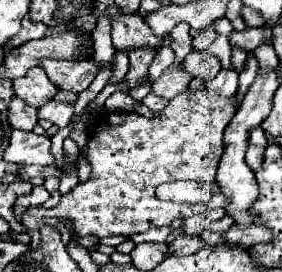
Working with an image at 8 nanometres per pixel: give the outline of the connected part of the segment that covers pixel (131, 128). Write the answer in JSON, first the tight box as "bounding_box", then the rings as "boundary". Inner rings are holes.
{"bounding_box":[25,86,235,238],"boundary":[[[207,86],[199,92],[191,92],[185,90],[183,94],[175,96],[169,100],[169,104],[157,112],[157,118],[145,118],[139,116],[135,112],[107,112],[103,116],[97,116],[91,122],[91,134],[85,146],[85,160],[91,166],[91,176],[87,182],[79,182],[71,192],[63,194],[59,204],[53,208],[43,208],[43,206],[29,206],[25,212],[29,216],[37,216],[37,218],[69,218],[71,220],[71,228],[77,236],[97,236],[97,238],[105,238],[105,236],[131,236],[131,234],[139,234],[139,232],[147,232],[151,228],[161,228],[161,226],[169,226],[175,218],[189,218],[193,214],[199,212],[207,212],[213,208],[227,208],[229,206],[229,198],[223,196],[215,172],[225,148],[223,142],[223,132],[227,128],[227,124],[233,120],[235,116],[235,96],[227,98],[221,96],[215,90],[209,90]],[[173,180],[195,180],[195,182],[205,182],[211,186],[211,202],[207,204],[199,204],[199,206],[169,206],[165,202],[159,202],[155,198],[155,188],[163,182],[173,182]],[[137,214],[139,218],[151,218],[151,222],[137,222]]]}

